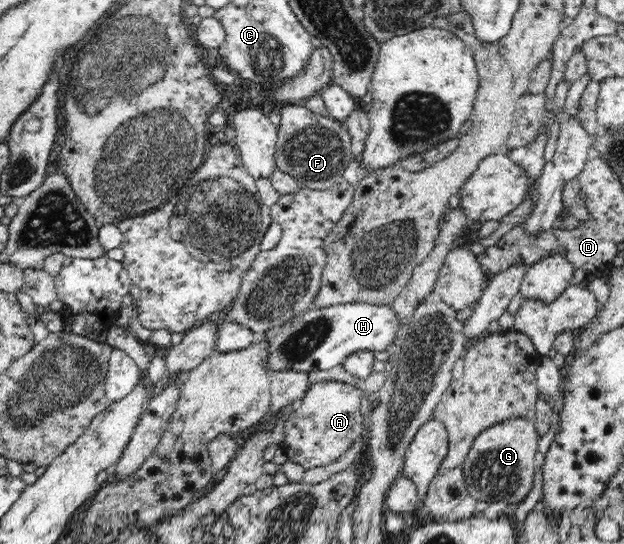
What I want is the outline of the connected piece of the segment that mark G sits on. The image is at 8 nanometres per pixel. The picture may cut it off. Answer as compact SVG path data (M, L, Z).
M511 417L481 431L472 441L471 449L461 465L465 487L477 501L518 503L527 497L533 487L535 453L539 436L535 421L524 417Z

